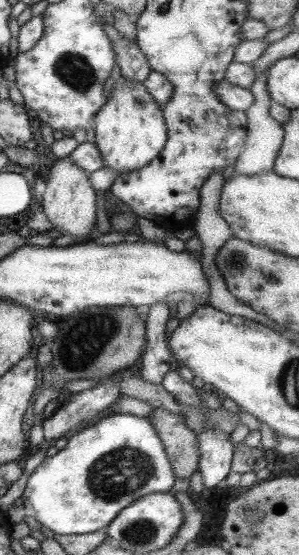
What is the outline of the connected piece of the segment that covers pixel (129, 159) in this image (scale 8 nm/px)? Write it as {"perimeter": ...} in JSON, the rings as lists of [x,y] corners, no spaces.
{"perimeter":[[[125,80],[111,92],[105,105],[96,113],[95,145],[101,153],[104,167],[118,174],[141,170],[152,163],[165,147],[169,131],[163,117],[163,107],[157,104],[142,83]]]}

